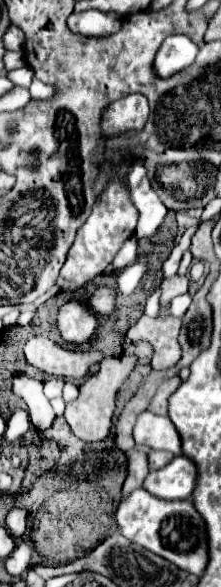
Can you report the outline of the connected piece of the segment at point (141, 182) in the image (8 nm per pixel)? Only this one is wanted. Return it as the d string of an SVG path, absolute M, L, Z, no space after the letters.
M137 159L137 163L133 163L131 173L129 173L129 189L131 189L133 205L139 211L139 223L135 229L135 237L137 239L153 237L157 229L161 227L167 209L151 187L151 181L147 177L145 159Z

